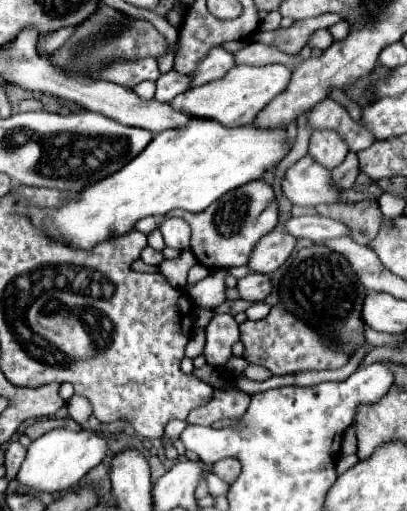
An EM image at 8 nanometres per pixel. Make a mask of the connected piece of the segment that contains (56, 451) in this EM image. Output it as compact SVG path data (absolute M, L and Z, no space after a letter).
M55 428L41 438L33 440L33 444L27 450L27 458L21 464L21 470L17 474L19 484L39 490L39 492L67 492L73 488L91 468L101 464L105 458L109 446L107 440L97 434L95 430L67 430L67 428Z

